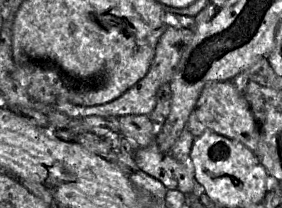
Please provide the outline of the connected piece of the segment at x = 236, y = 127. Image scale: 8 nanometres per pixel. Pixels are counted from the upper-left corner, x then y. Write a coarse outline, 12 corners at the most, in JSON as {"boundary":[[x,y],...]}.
{"boundary":[[231,81],[207,83],[188,117],[256,153],[257,122]]}

